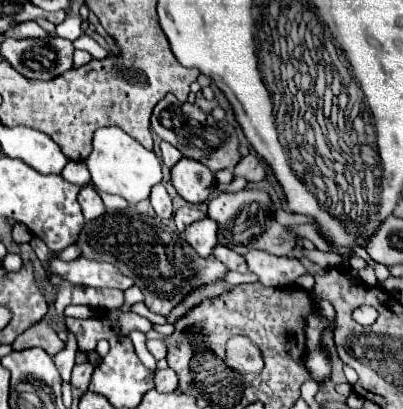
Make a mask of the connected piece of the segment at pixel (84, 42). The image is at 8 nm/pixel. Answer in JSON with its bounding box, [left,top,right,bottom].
[75,35,109,59]

